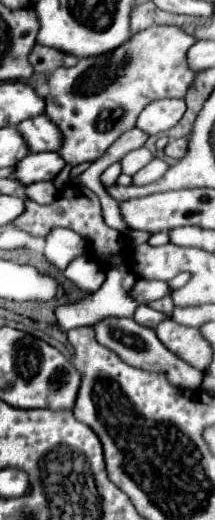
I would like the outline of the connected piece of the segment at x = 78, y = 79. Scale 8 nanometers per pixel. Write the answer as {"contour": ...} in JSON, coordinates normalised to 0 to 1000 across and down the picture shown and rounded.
{"contour":[[[707,50],[660,58],[651,65],[614,65],[614,73],[540,96],[540,104],[502,104],[502,112],[391,112],[363,115],[335,131],[279,131],[233,142],[223,165],[233,177],[214,185],[214,212],[205,219],[270,242],[288,258],[288,285],[270,296],[326,315],[353,319],[372,312],[428,312],[493,292],[493,285],[586,250],[633,242],[642,219],[670,212],[679,200],[744,192],[744,188],[856,188],[865,173],[921,146],[912,138],[865,131],[865,96],[912,77],[874,69],[856,58],[819,50]]]}

